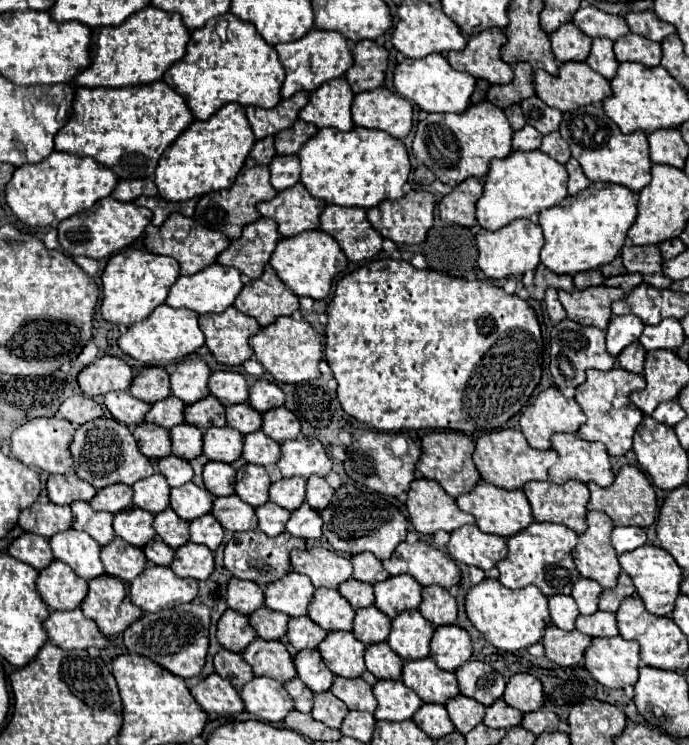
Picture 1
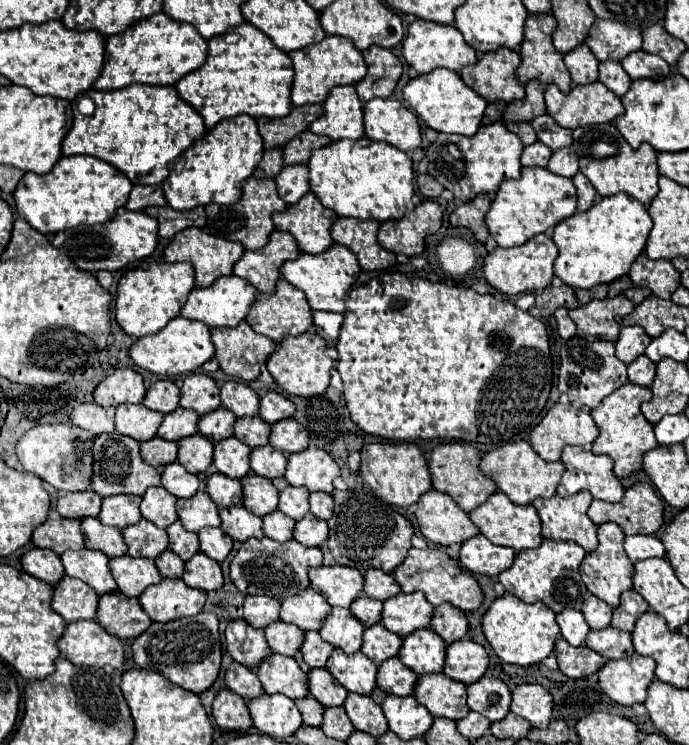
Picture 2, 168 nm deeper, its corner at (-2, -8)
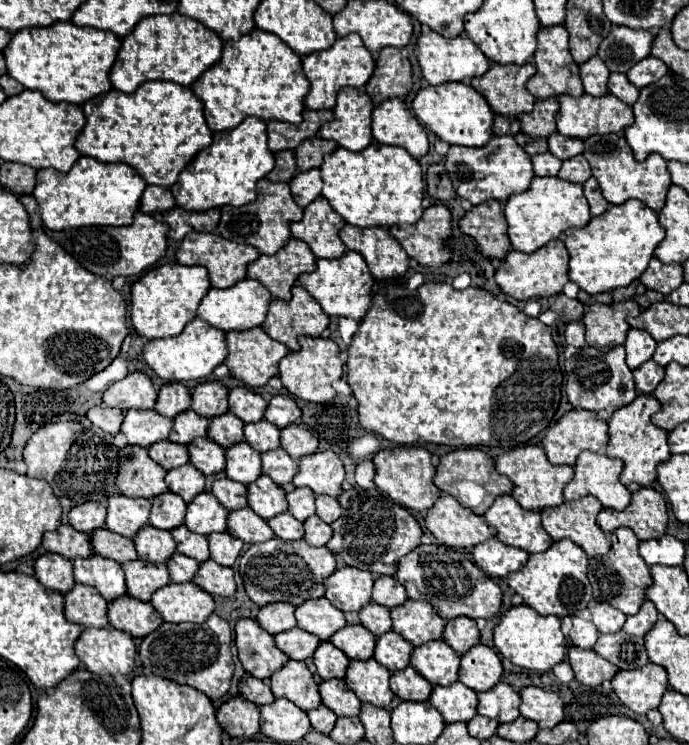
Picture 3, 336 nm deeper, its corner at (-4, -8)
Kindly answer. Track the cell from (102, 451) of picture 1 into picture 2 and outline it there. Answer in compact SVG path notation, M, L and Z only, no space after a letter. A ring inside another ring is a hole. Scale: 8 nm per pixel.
M96 436L92 442L92 458L94 458L94 474L92 474L92 490L98 496L114 496L114 494L136 494L142 496L146 488L160 486L160 476L154 466L148 466L140 458L140 442L130 436Z

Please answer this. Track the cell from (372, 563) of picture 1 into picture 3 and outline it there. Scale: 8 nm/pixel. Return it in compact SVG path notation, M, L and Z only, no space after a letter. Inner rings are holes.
M380 576L374 582L372 600L380 606L396 608L396 606L402 606L406 602L406 590L402 588L402 584L394 576Z

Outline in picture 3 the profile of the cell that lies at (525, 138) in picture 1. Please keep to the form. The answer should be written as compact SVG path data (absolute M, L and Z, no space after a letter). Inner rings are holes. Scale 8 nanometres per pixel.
M550 152L532 156L532 164L534 164L534 174L536 176L556 176L562 168L562 162Z

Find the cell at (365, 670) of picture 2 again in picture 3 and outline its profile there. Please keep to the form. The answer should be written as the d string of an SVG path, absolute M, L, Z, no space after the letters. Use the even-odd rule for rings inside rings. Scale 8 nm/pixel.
M352 660L344 682L362 702L386 708L394 698L394 692L390 690L390 676L392 674L374 660Z

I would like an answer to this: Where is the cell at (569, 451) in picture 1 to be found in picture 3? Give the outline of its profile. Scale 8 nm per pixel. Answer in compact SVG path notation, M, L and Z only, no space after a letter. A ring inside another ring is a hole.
M582 452L576 466L574 478L564 490L566 500L578 500L582 496L596 496L604 508L624 510L630 504L630 490L620 482L622 460L606 454Z

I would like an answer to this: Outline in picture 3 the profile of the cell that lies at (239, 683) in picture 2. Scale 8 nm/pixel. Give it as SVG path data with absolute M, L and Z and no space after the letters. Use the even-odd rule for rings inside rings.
M244 674L240 680L240 696L254 702L256 706L264 706L264 704L272 704L276 698L270 690L270 684L266 680L258 680L250 674Z

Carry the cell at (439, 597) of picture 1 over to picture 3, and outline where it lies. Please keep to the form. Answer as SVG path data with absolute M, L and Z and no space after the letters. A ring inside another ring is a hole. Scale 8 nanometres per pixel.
M454 618L446 622L444 636L442 640L456 652L456 654L466 654L472 646L480 642L480 632L474 620L470 618Z

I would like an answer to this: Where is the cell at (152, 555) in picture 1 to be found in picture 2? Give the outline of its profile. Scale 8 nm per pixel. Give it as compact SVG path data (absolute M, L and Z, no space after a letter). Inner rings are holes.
M164 550L156 558L156 566L164 578L180 578L184 572L184 560L180 560L172 550Z

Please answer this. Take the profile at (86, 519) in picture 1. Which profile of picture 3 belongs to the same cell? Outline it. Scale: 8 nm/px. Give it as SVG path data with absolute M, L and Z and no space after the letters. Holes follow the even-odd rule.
M100 528L100 530L92 532L92 548L98 556L116 560L118 564L124 564L128 560L138 558L134 542L130 538L118 536L116 532L110 532L106 528Z

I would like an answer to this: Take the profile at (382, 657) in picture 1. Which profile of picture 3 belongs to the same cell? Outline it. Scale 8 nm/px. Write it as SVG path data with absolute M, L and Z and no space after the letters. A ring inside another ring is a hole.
M408 666L406 670L394 672L390 678L390 686L398 698L410 700L410 702L426 702L432 694L432 684L424 680L412 666Z

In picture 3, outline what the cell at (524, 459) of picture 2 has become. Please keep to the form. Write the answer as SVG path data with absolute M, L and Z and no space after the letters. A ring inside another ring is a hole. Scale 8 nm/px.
M518 446L510 452L500 454L496 458L496 470L512 480L514 484L512 498L526 510L542 510L542 508L560 506L564 502L562 490L574 476L574 468L550 464L542 446Z

